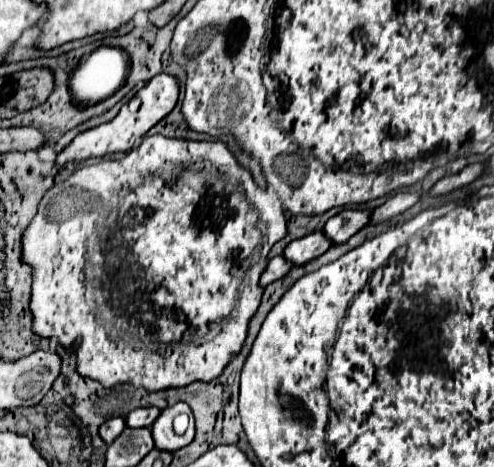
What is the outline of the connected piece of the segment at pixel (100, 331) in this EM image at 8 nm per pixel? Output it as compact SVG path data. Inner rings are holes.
M151 135L121 161L101 161L97 165L77 169L69 179L51 187L39 203L39 211L23 237L23 261L33 267L31 313L35 315L35 333L41 337L55 337L65 347L81 341L77 347L77 371L101 381L105 387L113 387L119 381L131 381L135 385L143 381L147 383L147 389L155 391L165 387L183 387L197 379L211 381L223 371L227 359L231 359L245 341L249 319L255 313L263 291L259 287L259 275L267 263L267 253L275 241L285 237L285 233L287 221L277 193L261 189L259 195L259 187L253 183L251 173L235 163L233 153L221 139L193 141ZM249 205L253 205L259 215L261 231L255 225L255 215ZM259 247L261 259L255 255ZM95 251L105 253L103 285L109 293L109 301L119 315L135 319L145 329L157 331L159 341L155 347L159 351L147 351L149 347L123 347L121 337L116 336L111 341L105 327L97 323L95 311L85 301L87 275L81 275L85 273L89 253ZM129 255L137 257L139 265L133 265ZM159 289L167 293L167 299L157 305L155 293ZM191 327L189 343L183 343L181 335Z

